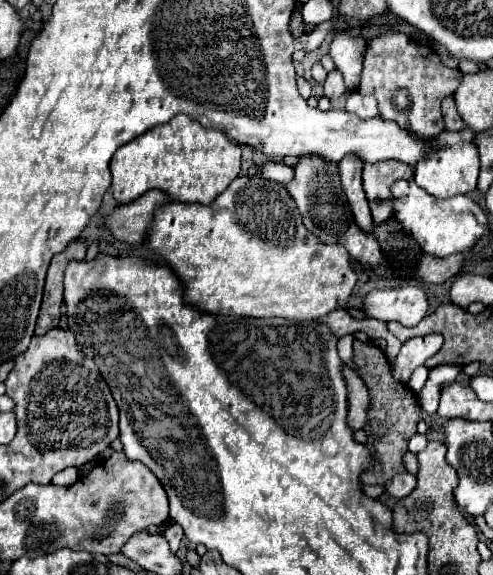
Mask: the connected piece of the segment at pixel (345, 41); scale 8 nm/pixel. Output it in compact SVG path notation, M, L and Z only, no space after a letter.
M338 32L330 44L330 56L336 68L342 70L348 92L354 92L358 88L364 52L366 52L366 40L362 36L352 38L346 32Z

